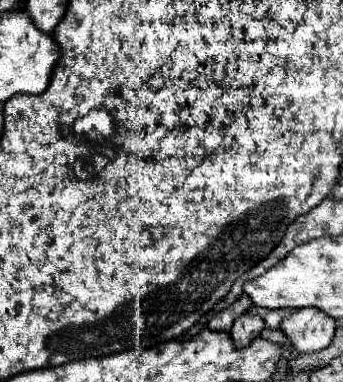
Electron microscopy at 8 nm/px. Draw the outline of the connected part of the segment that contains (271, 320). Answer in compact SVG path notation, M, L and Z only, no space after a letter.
M252 306L252 308L248 310L248 314L260 316L268 328L280 326L278 322L282 322L282 318L284 318L286 314L290 314L290 312L294 312L294 310L266 310L266 308L258 308L258 306Z

